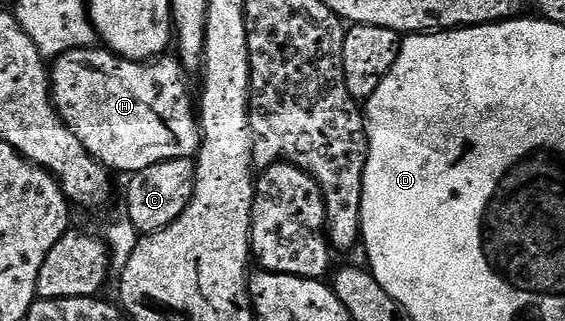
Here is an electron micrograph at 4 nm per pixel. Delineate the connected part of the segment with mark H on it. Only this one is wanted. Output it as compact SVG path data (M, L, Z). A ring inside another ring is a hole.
M100 46L80 47L79 49L71 49L56 56L52 60L51 70L49 72L49 81L53 92L53 103L57 106L57 111L61 114L61 119L72 129L72 132L79 137L79 141L83 141L85 148L92 155L97 156L106 167L114 172L126 171L132 173L134 171L142 171L156 163L162 163L168 159L193 159L199 148L201 148L201 124L199 122L199 111L195 106L195 91L189 88L190 72L186 71L180 58L158 57L152 61L142 61L139 59L126 59L125 56L117 54L115 51L102 49Z

